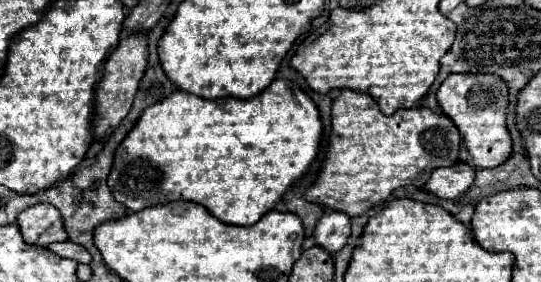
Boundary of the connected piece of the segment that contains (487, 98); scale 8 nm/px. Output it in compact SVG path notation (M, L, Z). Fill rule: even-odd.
M454 73L454 75L448 75L446 81L440 85L436 97L442 111L448 117L452 117L452 121L460 129L468 157L472 157L464 161L472 163L472 167L476 169L484 169L484 167L502 165L510 157L512 137L506 125L508 85L504 85L502 77L490 75L490 73L484 73L484 75L482 73Z

